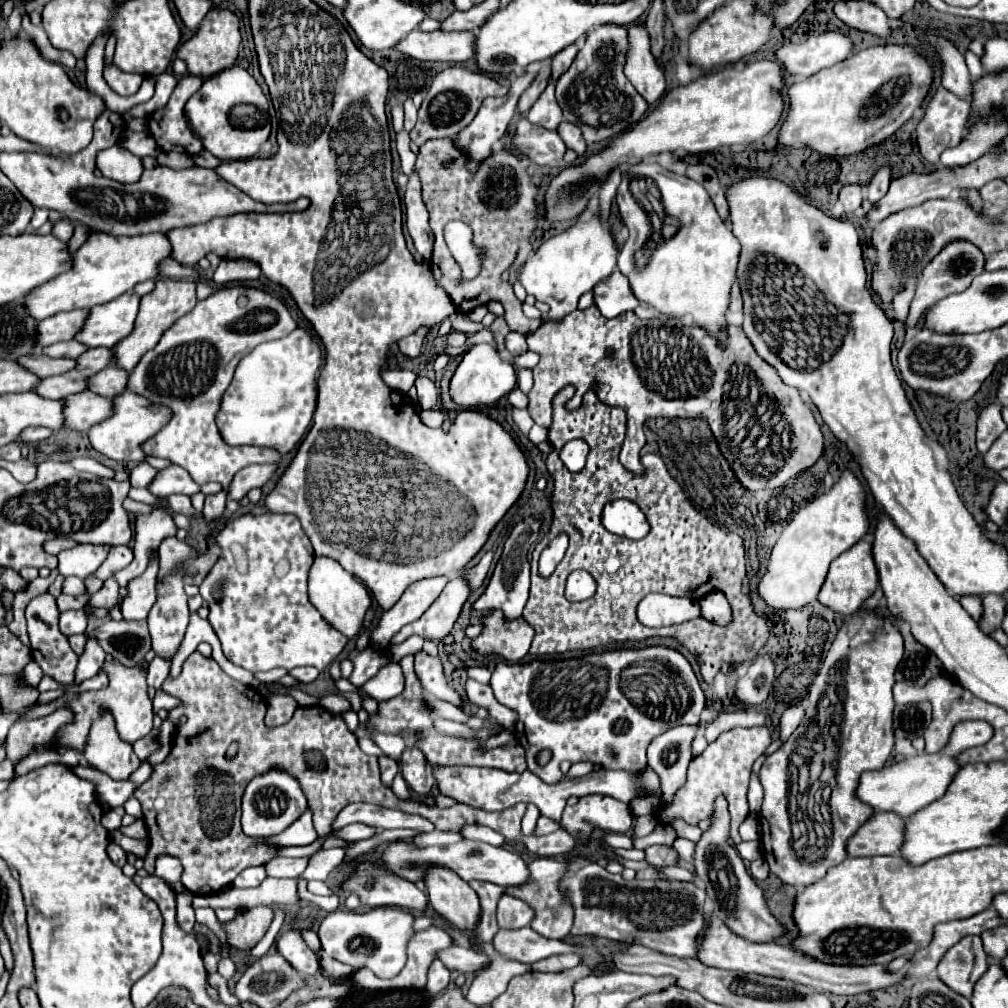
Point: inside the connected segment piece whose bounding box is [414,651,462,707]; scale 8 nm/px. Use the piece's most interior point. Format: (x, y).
(430, 670)

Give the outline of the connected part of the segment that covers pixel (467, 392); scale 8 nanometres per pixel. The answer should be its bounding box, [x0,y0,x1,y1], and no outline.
[450,345,516,407]

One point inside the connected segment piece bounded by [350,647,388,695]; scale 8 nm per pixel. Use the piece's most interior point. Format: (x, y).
(366, 663)

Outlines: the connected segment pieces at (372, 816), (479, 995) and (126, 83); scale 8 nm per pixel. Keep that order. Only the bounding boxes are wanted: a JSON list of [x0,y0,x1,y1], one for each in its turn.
[[332,803,434,831],[466,943,530,1007],[104,63,144,97]]

